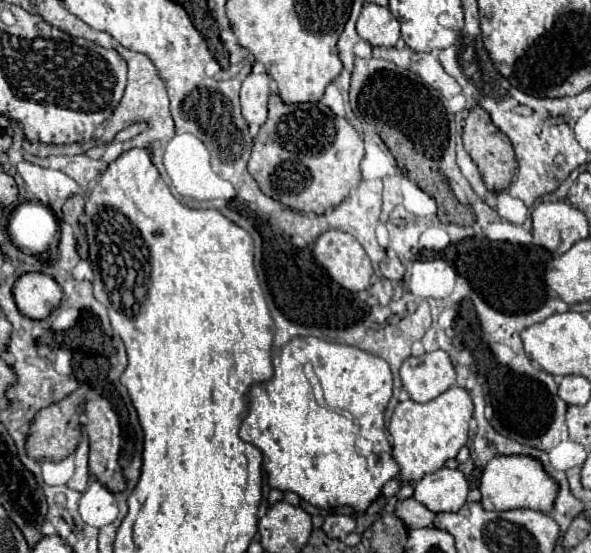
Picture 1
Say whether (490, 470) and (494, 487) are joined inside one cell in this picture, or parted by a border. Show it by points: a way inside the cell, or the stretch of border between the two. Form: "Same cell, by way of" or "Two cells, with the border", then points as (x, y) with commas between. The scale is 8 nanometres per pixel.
Same cell, by way of (492, 479)

